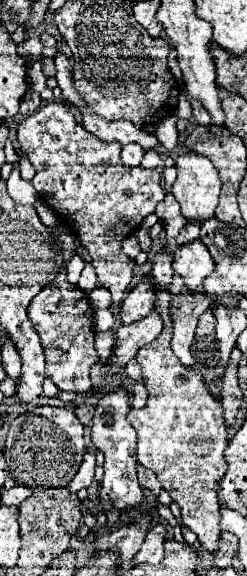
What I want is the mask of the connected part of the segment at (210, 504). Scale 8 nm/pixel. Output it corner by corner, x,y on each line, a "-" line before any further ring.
167,313
163,333
153,343
141,347
137,363
143,369
145,387
149,391
143,409
131,409
127,419
137,431
137,461
151,469
163,489
181,509
181,519
193,529
201,547
215,555
221,539
221,505
217,501
217,485
227,473
223,451
229,443
227,427
223,423
223,407
209,391
199,369
185,367
171,351
173,323

